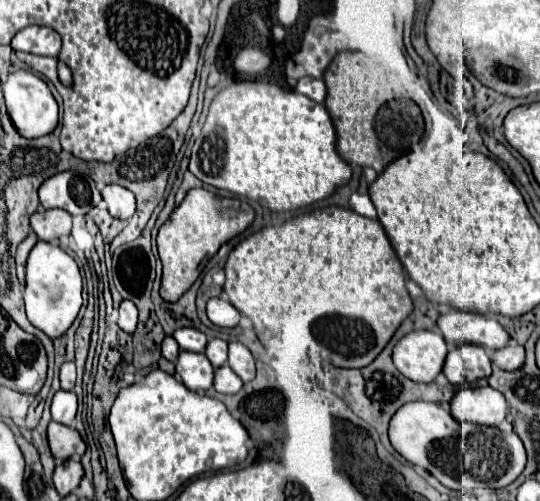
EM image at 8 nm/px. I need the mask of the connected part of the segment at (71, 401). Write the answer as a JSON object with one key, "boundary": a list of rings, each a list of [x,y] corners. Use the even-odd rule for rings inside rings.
{"boundary":[[[59,390],[53,396],[53,402],[51,402],[53,420],[59,422],[59,424],[75,426],[75,414],[77,414],[77,396],[75,396],[75,392]]]}

